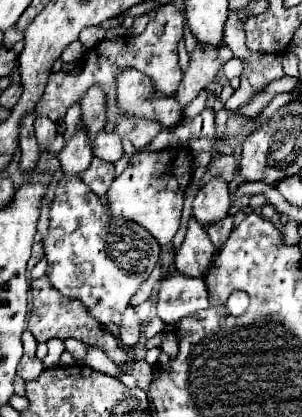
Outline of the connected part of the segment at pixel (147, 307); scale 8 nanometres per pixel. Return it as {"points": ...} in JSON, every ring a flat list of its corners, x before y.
{"points":[[151,300,140,304,135,310,142,327,146,326,146,322,156,322,159,318,156,314,156,305]]}

